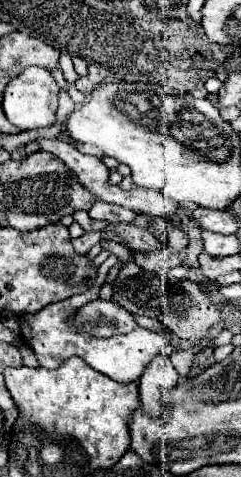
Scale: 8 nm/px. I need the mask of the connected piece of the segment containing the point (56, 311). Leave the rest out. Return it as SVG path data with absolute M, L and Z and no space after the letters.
M109 256L109 260L105 260L101 266L99 266L99 276L93 284L93 288L89 292L83 292L81 296L71 296L69 300L63 300L63 302L55 302L55 304L49 304L47 308L41 308L39 312L33 312L33 314L19 314L17 320L19 320L19 328L21 328L21 336L25 340L25 344L29 348L33 348L39 364L43 368L49 368L49 370L55 370L59 368L69 356L79 356L83 358L93 370L109 376L111 380L119 382L119 384L133 384L141 378L143 370L147 368L147 364L159 356L163 352L163 348L167 346L163 334L153 334L153 332L147 332L143 328L137 328L135 332L131 334L123 334L123 336L111 336L111 338L95 338L95 336L89 336L89 334L79 334L77 330L73 330L69 324L73 312L77 312L79 308L83 308L87 302L93 302L99 298L99 292L101 286L105 284L105 278L107 278L107 272L117 264L117 258L115 256Z

